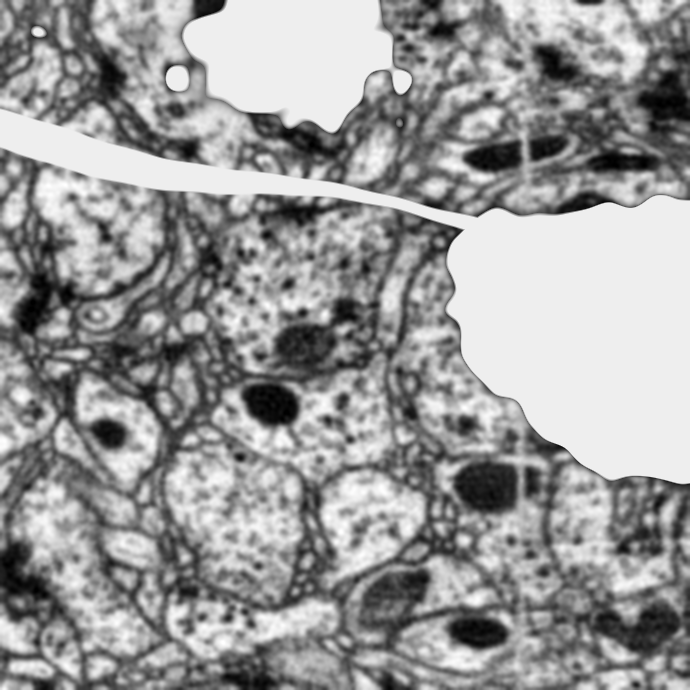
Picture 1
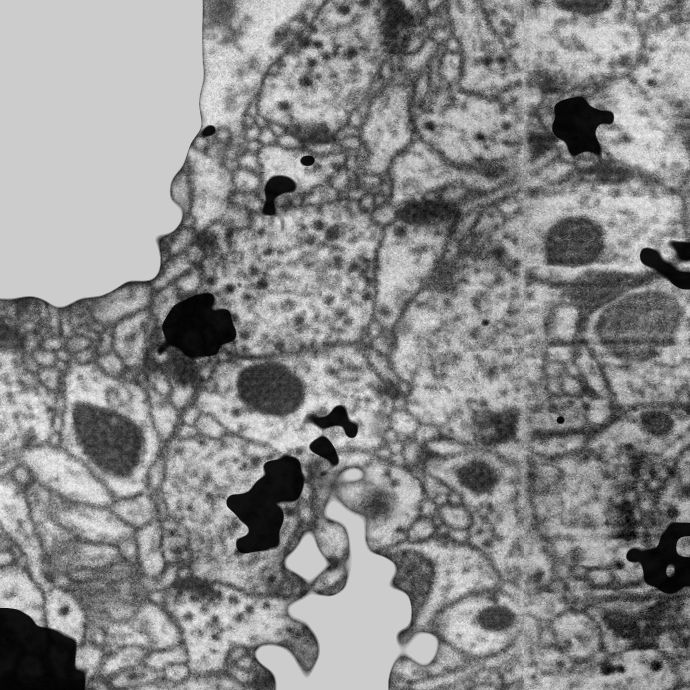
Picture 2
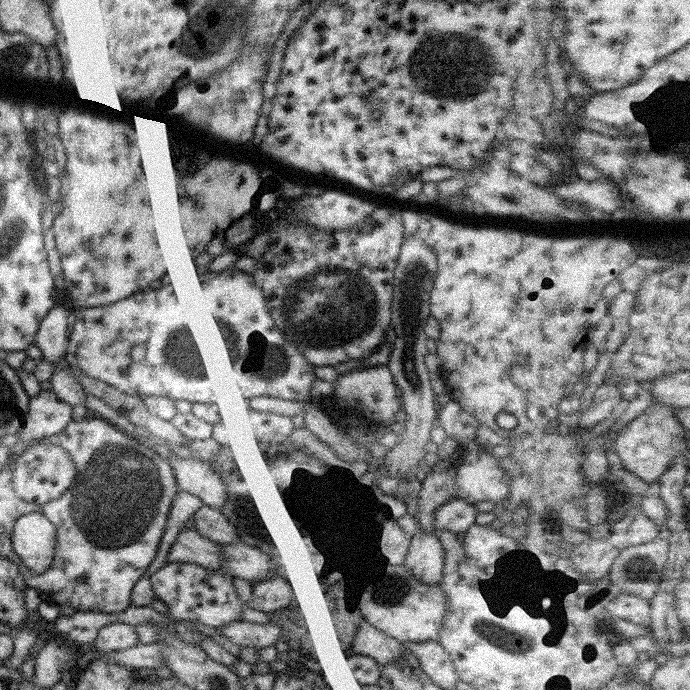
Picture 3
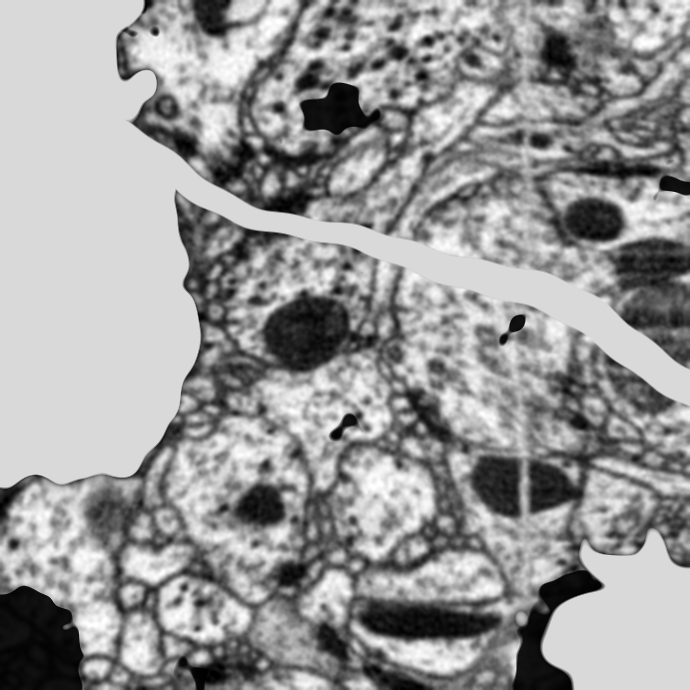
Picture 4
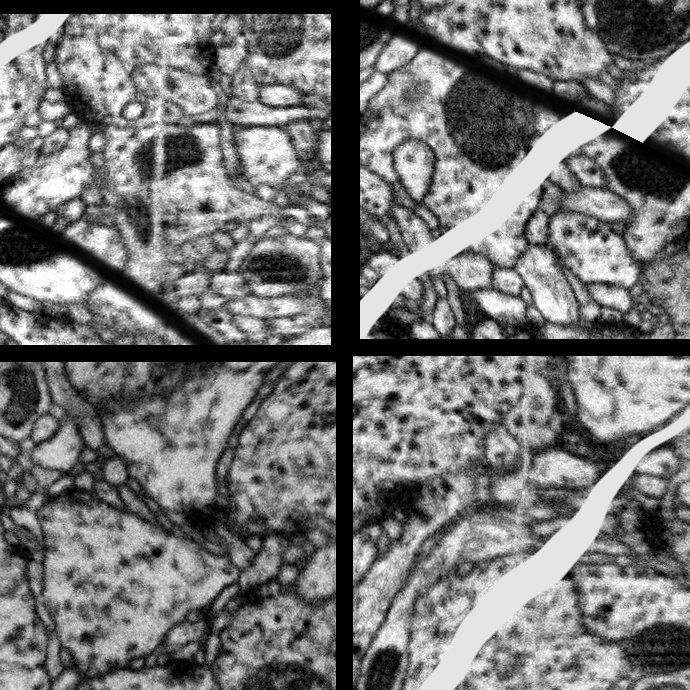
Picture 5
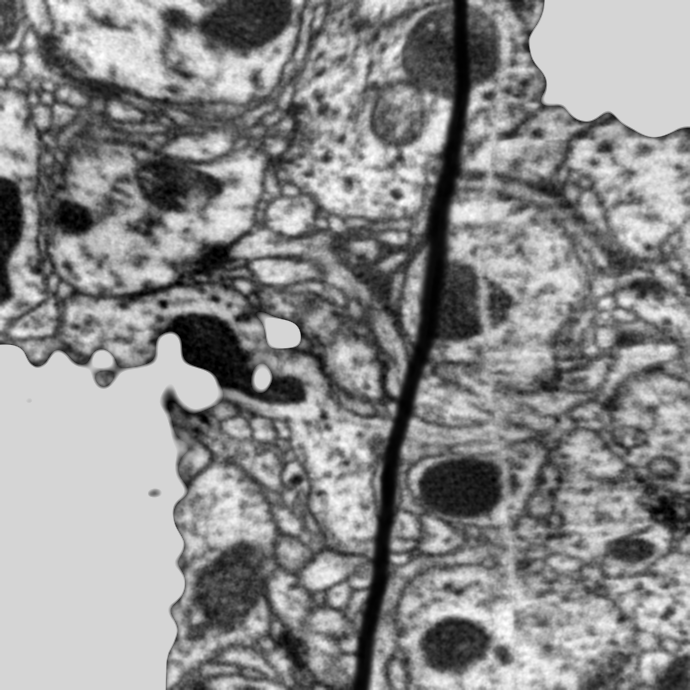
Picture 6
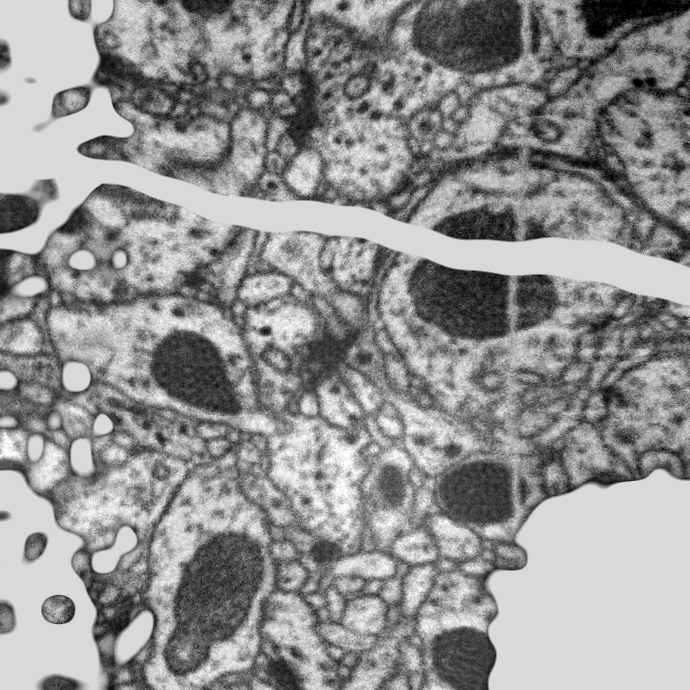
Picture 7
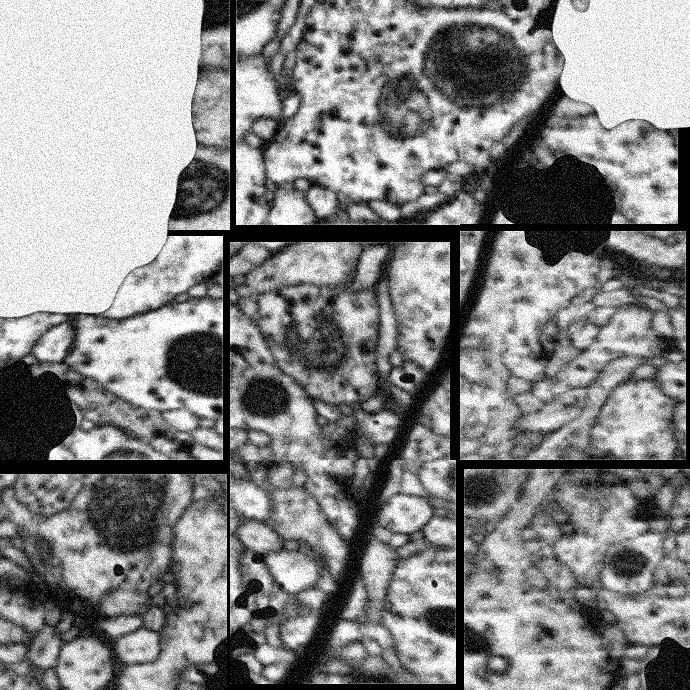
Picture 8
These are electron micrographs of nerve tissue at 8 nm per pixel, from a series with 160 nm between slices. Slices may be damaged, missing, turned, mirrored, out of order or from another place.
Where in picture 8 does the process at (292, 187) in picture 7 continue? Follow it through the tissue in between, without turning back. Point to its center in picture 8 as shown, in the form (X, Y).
(291, 213)

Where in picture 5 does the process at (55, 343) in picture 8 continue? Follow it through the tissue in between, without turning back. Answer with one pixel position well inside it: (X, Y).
(60, 689)

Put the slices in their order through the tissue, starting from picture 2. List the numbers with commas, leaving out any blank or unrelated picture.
2, 1, 4, 5, 3, 8, 6, 7

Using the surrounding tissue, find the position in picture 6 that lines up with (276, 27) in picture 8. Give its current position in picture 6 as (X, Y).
(274, 66)

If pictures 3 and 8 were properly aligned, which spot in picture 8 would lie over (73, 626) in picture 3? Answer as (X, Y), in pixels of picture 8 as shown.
(89, 639)

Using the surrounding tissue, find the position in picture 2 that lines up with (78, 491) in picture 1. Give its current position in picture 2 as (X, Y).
(79, 486)

